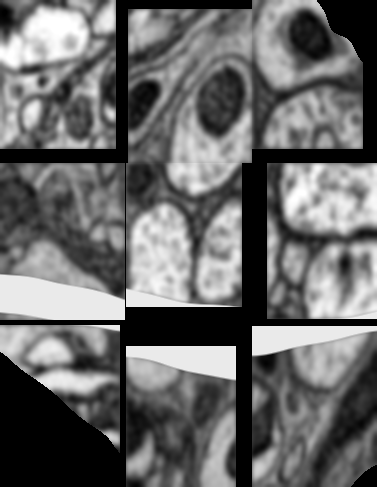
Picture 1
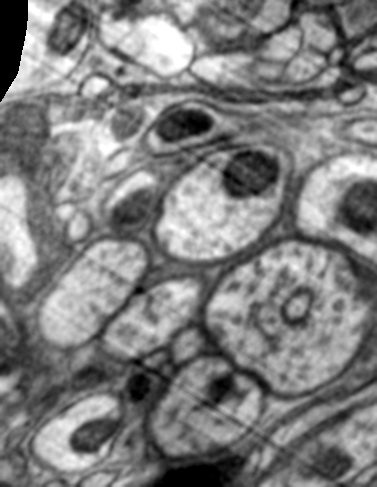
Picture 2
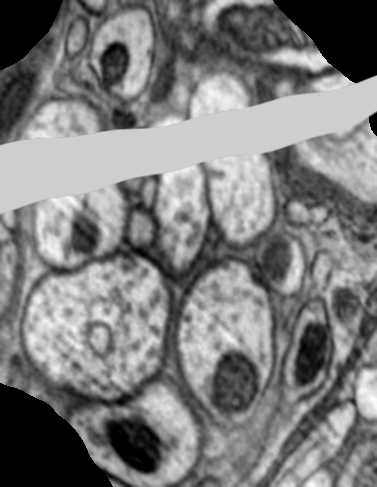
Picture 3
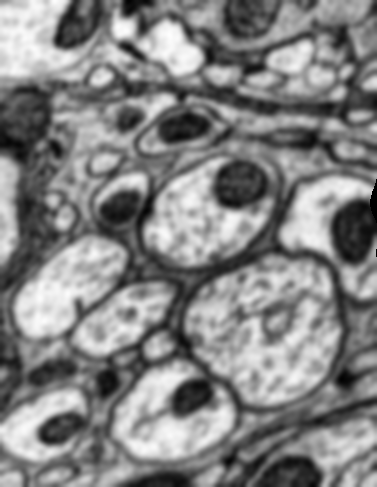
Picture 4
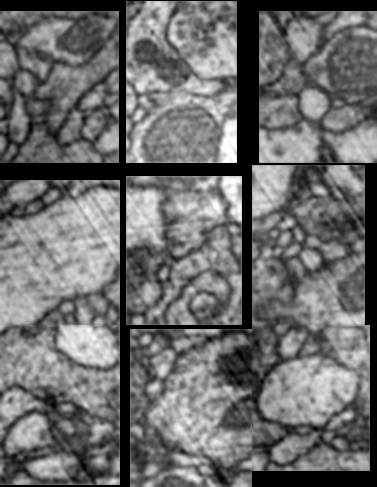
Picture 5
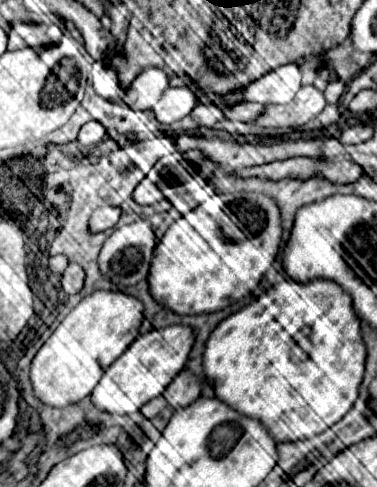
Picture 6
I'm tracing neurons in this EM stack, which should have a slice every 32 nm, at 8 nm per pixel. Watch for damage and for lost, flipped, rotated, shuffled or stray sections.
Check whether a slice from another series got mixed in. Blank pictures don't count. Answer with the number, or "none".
5

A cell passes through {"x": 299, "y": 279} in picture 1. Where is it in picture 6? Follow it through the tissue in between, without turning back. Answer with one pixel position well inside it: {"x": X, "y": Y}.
{"x": 183, "y": 391}

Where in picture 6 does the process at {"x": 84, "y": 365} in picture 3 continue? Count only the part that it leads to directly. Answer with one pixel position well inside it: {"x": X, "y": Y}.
{"x": 248, "y": 356}

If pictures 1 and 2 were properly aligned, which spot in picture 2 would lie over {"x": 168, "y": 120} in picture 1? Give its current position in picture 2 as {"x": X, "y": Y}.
{"x": 199, "y": 154}

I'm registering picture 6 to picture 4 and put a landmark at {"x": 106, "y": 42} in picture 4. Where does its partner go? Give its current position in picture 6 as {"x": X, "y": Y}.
{"x": 92, "y": 98}

